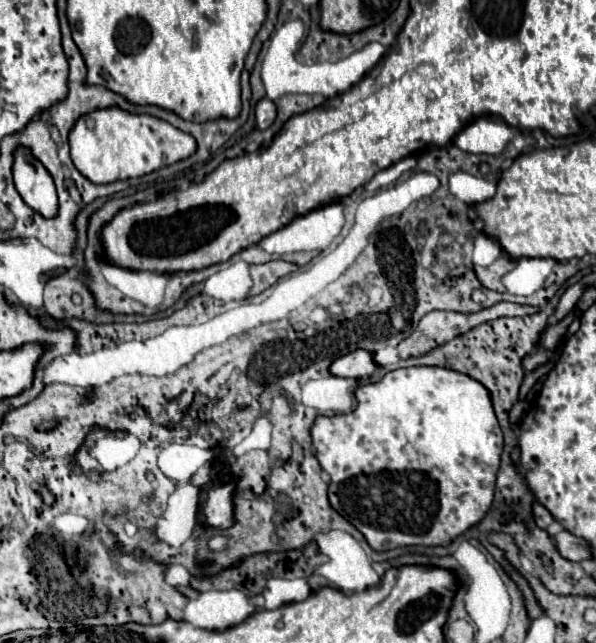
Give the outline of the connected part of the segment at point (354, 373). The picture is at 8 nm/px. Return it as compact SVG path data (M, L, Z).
M358 349L344 357L338 357L330 365L330 373L336 377L352 377L352 379L366 379L378 371L376 361L372 359L370 351Z

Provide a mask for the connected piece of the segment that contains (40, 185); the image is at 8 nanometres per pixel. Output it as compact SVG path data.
M18 149L14 161L14 185L20 193L22 201L36 209L42 217L56 217L58 213L58 197L56 187L50 173L42 167L40 161L30 157L28 151Z

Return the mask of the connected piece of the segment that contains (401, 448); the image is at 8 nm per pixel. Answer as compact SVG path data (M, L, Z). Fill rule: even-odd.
M408 367L384 375L378 383L358 387L356 399L358 407L348 415L316 417L312 443L332 481L330 505L368 539L372 549L448 545L486 515L502 455L502 431L484 385L450 369Z

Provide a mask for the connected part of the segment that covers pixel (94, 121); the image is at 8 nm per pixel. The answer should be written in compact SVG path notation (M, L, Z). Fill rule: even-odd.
M118 107L98 109L78 119L70 131L70 155L76 169L94 185L108 185L118 179L142 177L160 167L174 165L196 153L192 135L182 133L166 121L150 115L130 115Z

